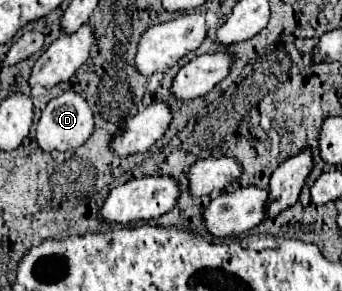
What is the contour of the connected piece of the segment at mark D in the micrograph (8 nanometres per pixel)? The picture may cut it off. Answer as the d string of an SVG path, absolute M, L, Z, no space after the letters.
M68 90L68 92L62 92L58 98L50 100L48 106L42 110L42 116L36 128L36 140L38 140L38 146L46 152L52 152L52 150L64 152L64 150L74 150L82 146L92 132L94 132L94 114L90 104L78 92Z

